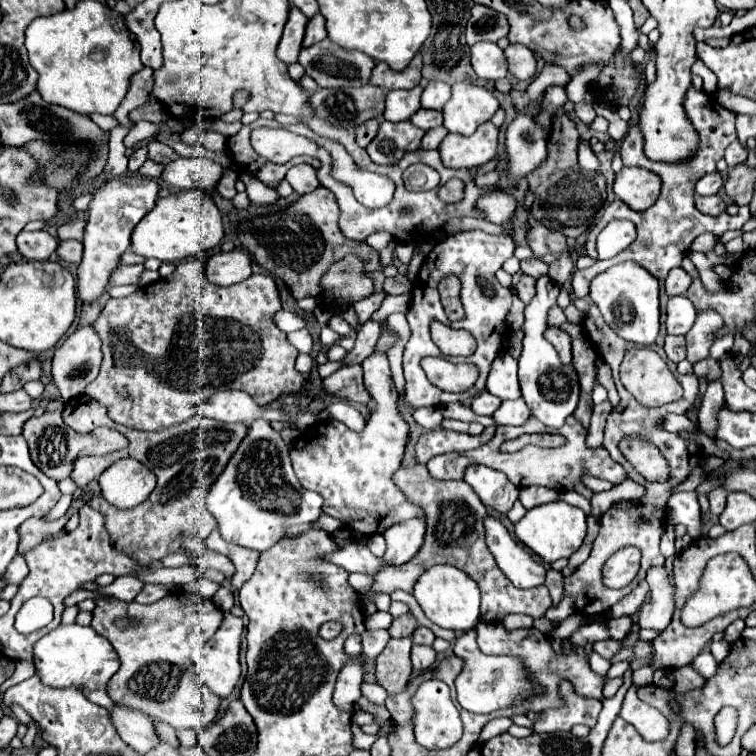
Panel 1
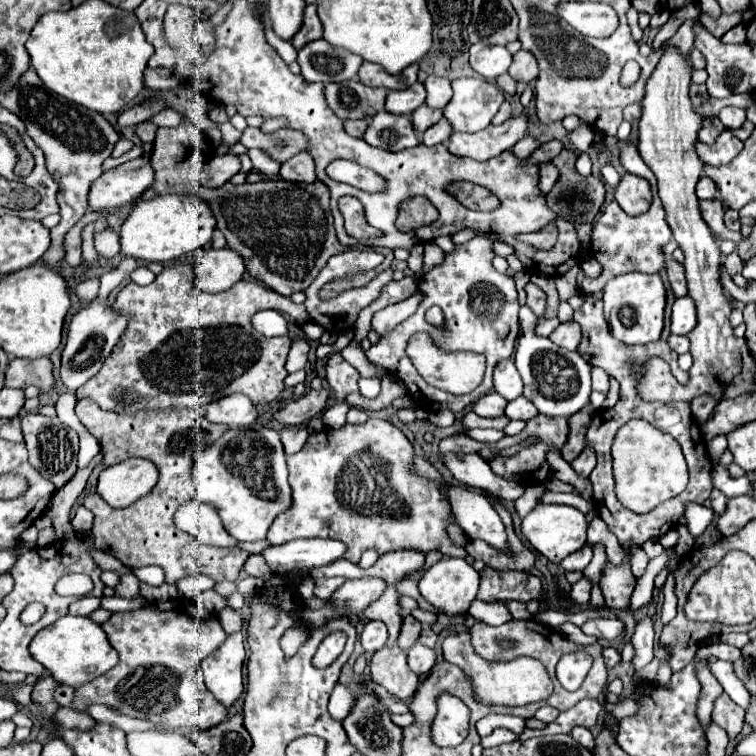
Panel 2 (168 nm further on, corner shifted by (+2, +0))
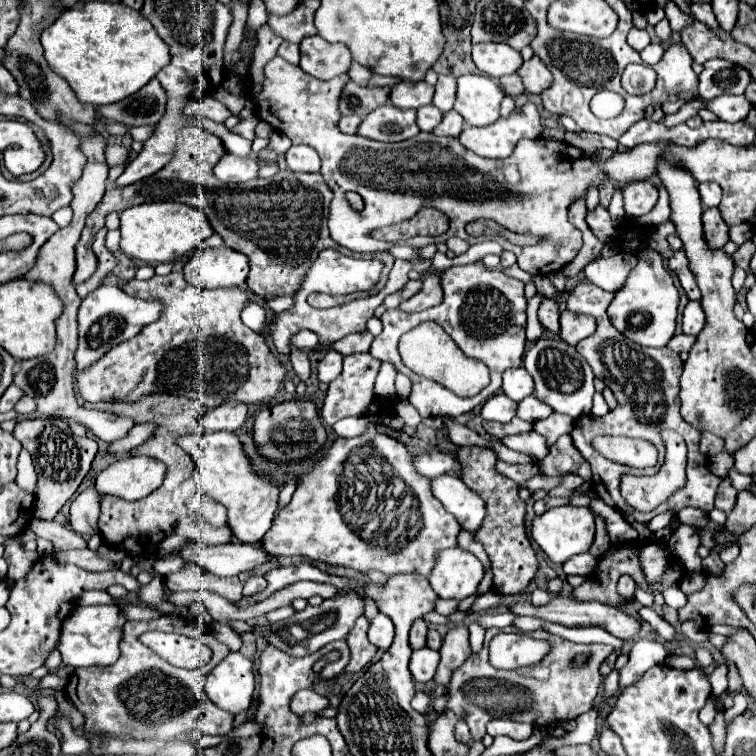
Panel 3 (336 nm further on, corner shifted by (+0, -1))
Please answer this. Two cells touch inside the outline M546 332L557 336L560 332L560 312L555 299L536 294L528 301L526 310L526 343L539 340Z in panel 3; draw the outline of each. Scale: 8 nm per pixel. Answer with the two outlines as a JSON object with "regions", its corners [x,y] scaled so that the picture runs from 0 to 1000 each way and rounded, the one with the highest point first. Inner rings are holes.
{"regions":[[[[709,389],[708,393],[698,398],[696,410],[696,454],[704,454],[713,450],[724,438],[716,429],[710,411],[716,401],[716,389]]],[[[717,393],[710,417],[722,438],[729,444],[737,444],[738,439],[741,439],[741,413],[734,396]]]]}

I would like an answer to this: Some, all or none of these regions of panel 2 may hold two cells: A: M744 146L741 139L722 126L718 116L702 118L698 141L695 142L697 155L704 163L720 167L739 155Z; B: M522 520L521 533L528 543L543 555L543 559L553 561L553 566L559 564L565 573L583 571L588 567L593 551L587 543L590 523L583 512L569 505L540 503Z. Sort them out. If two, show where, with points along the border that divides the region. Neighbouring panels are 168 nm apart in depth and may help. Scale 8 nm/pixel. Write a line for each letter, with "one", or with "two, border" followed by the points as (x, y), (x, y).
A: two, border (725, 130), (710, 144), (698, 140)
B: two, border (586, 543), (565, 556), (559, 564)

